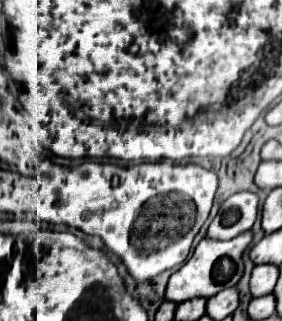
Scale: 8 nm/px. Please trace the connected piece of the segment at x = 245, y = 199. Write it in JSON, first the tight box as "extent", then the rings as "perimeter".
{"extent":[205,192,259,240],"perimeter":[[[237,192],[229,196],[221,204],[219,214],[209,224],[205,238],[231,240],[237,234],[249,230],[257,218],[257,206],[259,206],[259,200],[251,192]]]}

